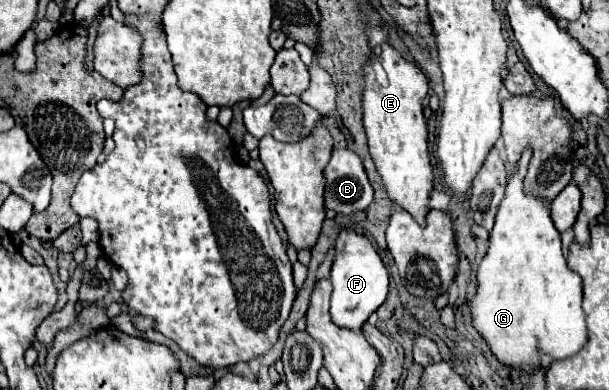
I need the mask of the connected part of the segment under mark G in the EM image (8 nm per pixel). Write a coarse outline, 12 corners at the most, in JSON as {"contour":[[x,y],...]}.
{"contour":[[505,185],[473,323],[535,371],[587,343],[581,277],[545,199]]}

